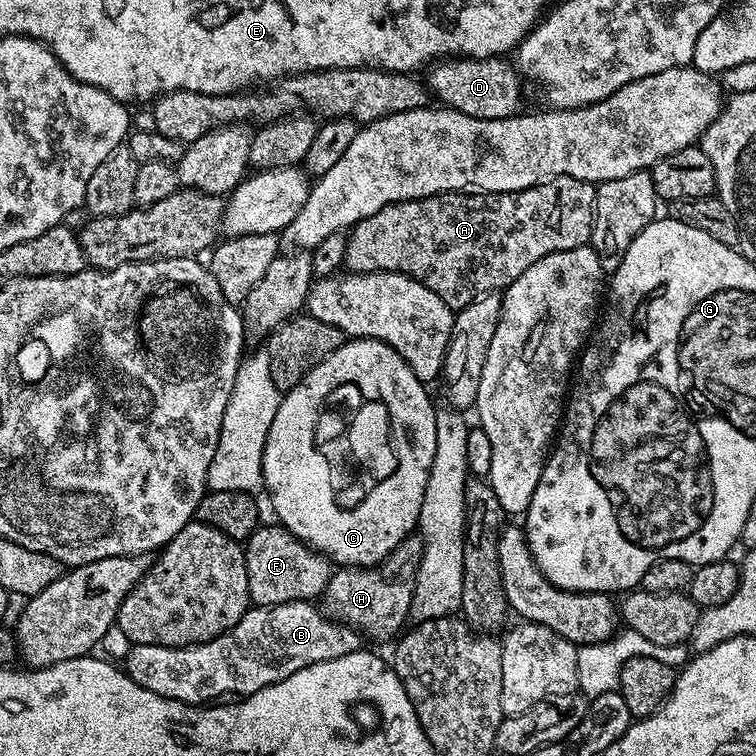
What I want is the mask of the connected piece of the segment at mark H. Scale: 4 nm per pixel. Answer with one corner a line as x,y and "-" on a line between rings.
413,534
407,536
382,564
374,568
337,567
324,591
323,607
337,621
355,628
361,637
395,641
408,624
407,620
410,620
412,599
416,593
416,575
422,562
423,549
424,543
420,541
419,535

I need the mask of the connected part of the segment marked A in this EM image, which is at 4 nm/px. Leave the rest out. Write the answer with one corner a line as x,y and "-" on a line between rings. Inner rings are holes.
558,176
554,182
535,184
521,192
439,192
421,200
394,202
352,225
343,267
352,274
401,272
413,276
434,290
448,308
459,310
487,292
509,288
534,262
550,253
585,247
592,238
595,205
596,185
569,176

